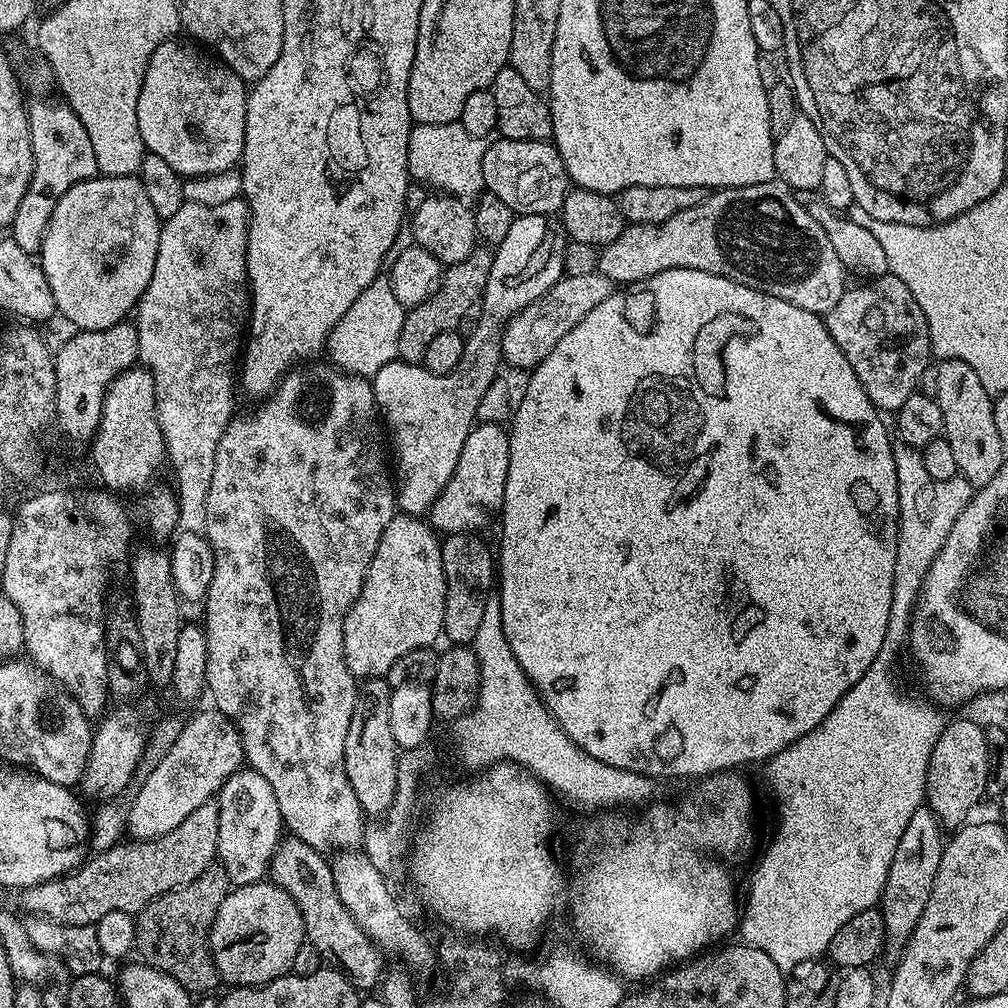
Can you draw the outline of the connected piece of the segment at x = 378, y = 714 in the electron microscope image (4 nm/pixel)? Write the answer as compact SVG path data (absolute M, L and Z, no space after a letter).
M369 677L357 689L354 714L346 732L343 765L355 797L367 817L383 817L393 802L397 788L398 749L391 733L389 698L391 688L383 677Z

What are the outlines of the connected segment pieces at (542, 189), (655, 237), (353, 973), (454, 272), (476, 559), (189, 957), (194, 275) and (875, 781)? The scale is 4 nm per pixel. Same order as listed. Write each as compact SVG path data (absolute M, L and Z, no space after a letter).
M496 138L482 160L484 187L521 217L559 213L570 191L568 171L555 143L547 140L505 140Z
M779 182L771 184L741 184L738 188L721 188L713 191L698 206L690 206L690 210L682 210L682 214L674 214L674 218L666 218L666 222L661 224L628 224L614 242L610 242L605 248L598 252L598 271L606 278L612 280L616 286L635 286L642 280L648 280L654 274L662 270L678 270L679 268L689 268L690 270L702 270L706 274L714 274L722 278L730 278L747 288L758 290L762 294L770 294L774 298L782 298L782 302L790 302L794 306L802 306L802 310L810 310L817 314L826 314L842 298L846 290L845 268L838 260L834 247L826 236L826 231L810 216L805 205L785 185Z
M289 835L281 839L274 850L270 880L286 890L290 898L294 898L304 919L304 927L310 933L311 947L319 952L325 965L339 970L358 990L372 988L375 984L377 987L381 983L382 973L386 968L385 957L362 930L362 926L354 922L350 910L342 906L342 898L338 898L338 890L334 886L332 865L326 859L325 853L314 846L306 846L306 842L302 842L297 836Z
M478 246L460 264L447 265L443 269L440 284L434 290L434 294L430 294L426 302L407 309L398 339L399 359L405 360L407 364L423 365L426 346L430 346L430 341L438 338L438 334L457 331L461 327L459 324L468 315L469 317L473 315L486 290L486 282L490 278L492 254L491 247Z
M463 532L447 534L443 537L442 570L446 582L446 610L444 611L443 639L452 646L471 645L474 634L478 634L478 625L482 614L486 614L486 602L494 592L494 581L498 576L498 564L494 552L479 535Z
M214 862L202 875L194 878L194 882L154 898L154 902L147 904L134 916L139 959L162 974L170 974L178 986L193 994L212 992L216 987L221 987L220 971L212 961L208 939L218 914L218 906L226 902L229 891L226 870Z
M241 198L222 202L222 206L202 206L201 204L181 203L181 208L169 220L163 221L160 229L160 241L157 248L157 261L154 262L153 276L149 286L140 295L140 303L134 309L134 323L138 334L138 360L152 375L156 391L156 417L162 430L166 464L176 475L174 495L181 505L196 504L202 506L210 490L210 478L214 470L214 454L218 442L226 430L228 421L233 419L232 399L238 393L238 361L242 356L242 341L246 336L246 321L250 315L250 293L248 291L248 267L246 266L246 250L248 249L248 202Z
M893 443L892 453L894 454L894 474L898 474L900 525L898 526L896 557L894 558L890 622L888 623L882 650L878 654L878 658L874 658L870 670L866 670L866 674L862 674L862 678L858 678L858 682L854 682L854 686L850 690L846 690L844 697L836 703L834 710L830 714L826 714L826 718L818 727L810 730L810 734L798 738L790 746L783 748L778 755L772 757L766 764L766 768L768 768L768 788L772 791L773 798L780 803L780 817L776 820L776 833L773 834L768 849L760 856L760 865L752 872L752 881L748 884L748 901L745 904L743 901L742 915L738 920L738 932L739 935L744 935L741 936L743 943L753 944L758 950L770 954L770 958L774 958L774 966L778 966L781 972L785 974L795 973L801 966L812 962L807 962L807 960L812 960L815 956L821 955L823 957L830 946L831 938L834 937L834 934L837 934L838 930L846 922L849 922L850 918L861 913L862 910L875 908L879 905L880 895L884 892L886 886L888 867L890 862L894 862L894 850L898 850L898 841L902 838L902 833L906 831L906 826L910 826L910 818L914 815L914 810L918 810L925 803L924 791L926 790L926 774L928 773L930 754L934 754L934 746L938 742L946 723L946 717L940 713L943 711L931 699L925 698L923 695L921 695L922 697L907 696L900 689L899 682L892 677L891 668L896 664L896 651L900 647L903 649L908 639L908 629L912 622L914 609L920 598L920 588L924 585L926 574L930 570L938 550L942 550L946 538L950 538L950 530L953 529L954 522L958 522L958 514L962 514L962 510L966 510L966 506L972 501L974 489L971 482L959 474L953 480L947 480L946 482L938 482L938 478L930 478L919 451L911 448L906 443Z

